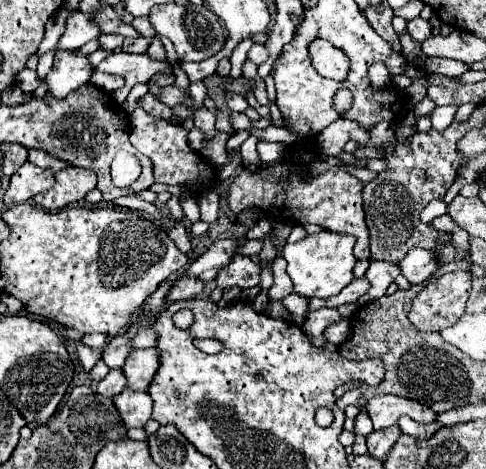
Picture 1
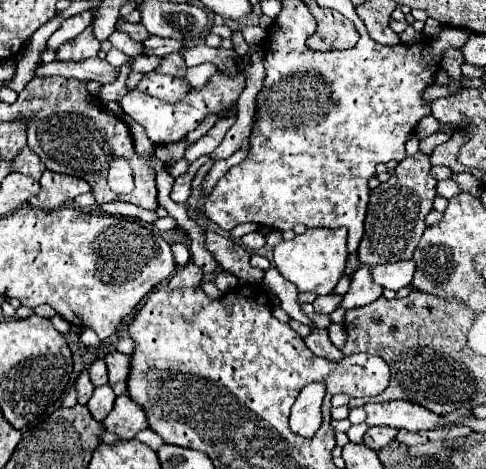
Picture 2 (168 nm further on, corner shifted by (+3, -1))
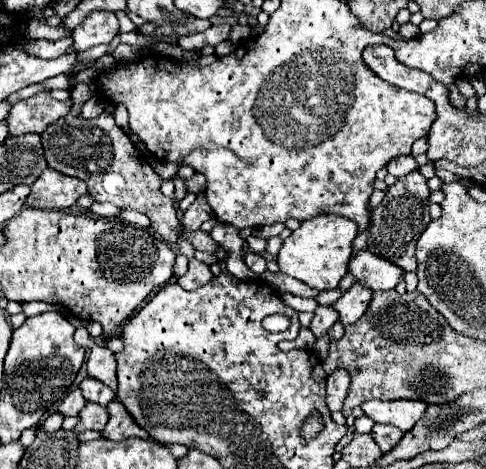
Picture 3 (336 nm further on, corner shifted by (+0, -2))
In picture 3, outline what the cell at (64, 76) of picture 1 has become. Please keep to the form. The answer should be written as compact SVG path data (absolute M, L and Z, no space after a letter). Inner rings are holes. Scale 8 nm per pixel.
M94 11L72 33L72 49L82 53L94 45L110 43L118 33L118 19L112 11Z

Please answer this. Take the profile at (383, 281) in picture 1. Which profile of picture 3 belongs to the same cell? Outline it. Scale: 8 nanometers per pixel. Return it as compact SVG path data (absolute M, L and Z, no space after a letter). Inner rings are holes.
M354 283L332 307L338 311L344 325L356 323L368 309L372 295L374 291L368 291L368 287L360 287L360 283Z

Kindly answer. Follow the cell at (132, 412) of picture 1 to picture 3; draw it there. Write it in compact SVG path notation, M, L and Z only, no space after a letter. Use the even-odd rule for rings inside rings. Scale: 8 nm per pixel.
M118 399L108 403L108 413L110 413L110 419L102 431L106 439L110 441L122 441L128 437L148 439L148 433L128 415L128 411L124 411L124 405Z

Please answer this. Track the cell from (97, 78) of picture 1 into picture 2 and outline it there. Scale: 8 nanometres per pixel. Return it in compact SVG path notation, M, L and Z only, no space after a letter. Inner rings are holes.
M149 72L143 76L143 80L137 86L143 92L149 92L151 96L165 100L165 102L177 102L183 100L189 92L189 84L185 80L175 80L175 76L169 74L159 74L159 72Z

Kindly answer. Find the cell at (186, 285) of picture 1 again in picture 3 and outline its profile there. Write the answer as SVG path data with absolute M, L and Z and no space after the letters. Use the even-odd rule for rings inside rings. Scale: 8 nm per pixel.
M190 259L190 267L188 267L188 271L178 279L178 285L182 287L182 289L198 289L198 287L202 287L202 285L206 285L206 283L210 283L212 281L212 273L210 273L210 269L208 269L208 265L204 265L202 261L198 261L198 259Z

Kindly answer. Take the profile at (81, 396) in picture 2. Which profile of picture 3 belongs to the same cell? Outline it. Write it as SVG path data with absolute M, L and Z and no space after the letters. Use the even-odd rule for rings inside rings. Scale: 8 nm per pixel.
M76 387L74 391L70 391L66 397L64 397L64 401L60 403L60 407L58 407L58 411L62 413L62 415L78 415L82 409L84 409L84 405L86 405L88 401L84 399L84 395L82 395L82 391Z

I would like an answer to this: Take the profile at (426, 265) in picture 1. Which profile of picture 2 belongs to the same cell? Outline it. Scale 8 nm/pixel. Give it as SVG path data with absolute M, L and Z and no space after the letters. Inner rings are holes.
M413 260L397 262L397 264L379 264L379 266L371 266L371 276L379 286L397 292L399 288L411 284L413 270L415 270Z

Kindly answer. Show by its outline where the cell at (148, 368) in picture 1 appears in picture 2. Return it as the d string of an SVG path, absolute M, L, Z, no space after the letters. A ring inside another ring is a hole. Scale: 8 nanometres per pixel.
M111 350L105 354L105 364L107 364L107 372L109 372L109 384L113 388L113 392L117 396L125 394L125 378L127 378L127 372L129 372L129 356L117 352L117 350Z

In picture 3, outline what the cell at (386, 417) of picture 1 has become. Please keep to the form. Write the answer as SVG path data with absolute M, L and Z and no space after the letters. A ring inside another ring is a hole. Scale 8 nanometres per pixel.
M366 401L362 403L364 413L374 421L374 423L388 423L398 427L400 431L410 431L416 421L424 415L426 403L424 401Z

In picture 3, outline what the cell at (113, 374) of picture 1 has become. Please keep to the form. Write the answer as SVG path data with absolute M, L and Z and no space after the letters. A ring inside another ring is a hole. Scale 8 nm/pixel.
M88 403L82 411L80 411L80 421L76 425L76 431L86 431L86 429L96 429L102 431L104 425L108 423L108 411L106 407L100 407L98 403Z

